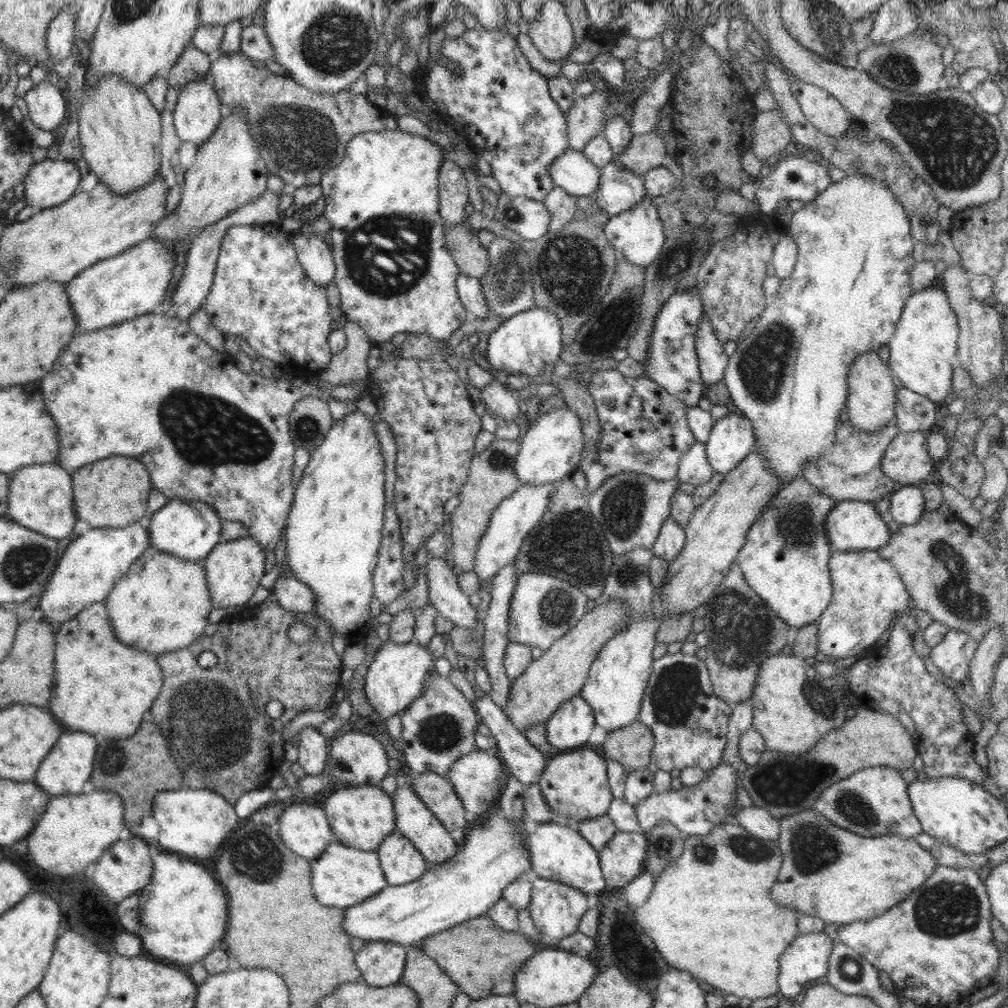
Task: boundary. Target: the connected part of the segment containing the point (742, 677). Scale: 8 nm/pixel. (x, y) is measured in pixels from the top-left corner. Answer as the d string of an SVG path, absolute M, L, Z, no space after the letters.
M736 561L732 563L720 587L705 602L704 608L706 614L702 617L705 624L703 632L709 638L705 645L705 663L712 688L716 696L733 706L751 697L760 665L771 656L782 653L783 646L791 642L793 629L776 616L768 604L756 596L756 592L752 592Z

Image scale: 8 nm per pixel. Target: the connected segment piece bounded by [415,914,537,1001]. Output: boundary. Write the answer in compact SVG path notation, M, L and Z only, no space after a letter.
M485 914L428 936L415 945L422 948L471 1001L492 995L515 995L515 972L535 954L537 947L524 934L499 928Z

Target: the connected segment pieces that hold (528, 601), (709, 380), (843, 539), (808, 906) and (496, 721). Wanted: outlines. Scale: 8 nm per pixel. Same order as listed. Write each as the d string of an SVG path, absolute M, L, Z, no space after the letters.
M534 572L521 574L509 604L508 638L512 642L531 648L548 650L554 641L576 626L589 610L586 602L588 598L570 582Z
M706 314L702 315L695 334L695 347L703 384L720 384L729 356L724 353L723 343L716 338L712 323Z
M850 500L839 501L835 505L828 514L825 530L833 550L842 552L876 550L888 544L888 540L891 539L888 524L884 523L873 502Z
M812 808L800 809L796 814L790 814L779 819L780 821L780 836L776 840L778 848L782 853L782 866L780 867L777 881L772 885L772 900L776 904L793 908L799 915L807 914L808 916L817 916L826 924L834 924L839 928L856 922L857 920L870 920L876 916L882 916L889 908L892 908L900 901L906 900L906 897L914 888L918 888L923 882L926 882L930 875L938 866L934 857L924 850L913 838L904 838L896 835L880 835L880 836L860 836L855 832L850 832L845 828L838 828L833 822L830 822L825 816L816 812Z
M489 695L477 698L474 702L475 711L480 721L488 728L490 734L496 739L498 756L505 763L507 770L511 772L522 784L534 784L542 776L548 758L542 754L530 741L518 732L511 723L507 714L500 708Z

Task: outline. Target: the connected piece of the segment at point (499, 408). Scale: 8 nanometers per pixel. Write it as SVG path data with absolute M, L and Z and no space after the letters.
M495 376L481 389L479 397L482 401L484 400L490 413L496 414L498 422L501 420L514 421L517 414L521 412L516 393L508 385L497 381Z

